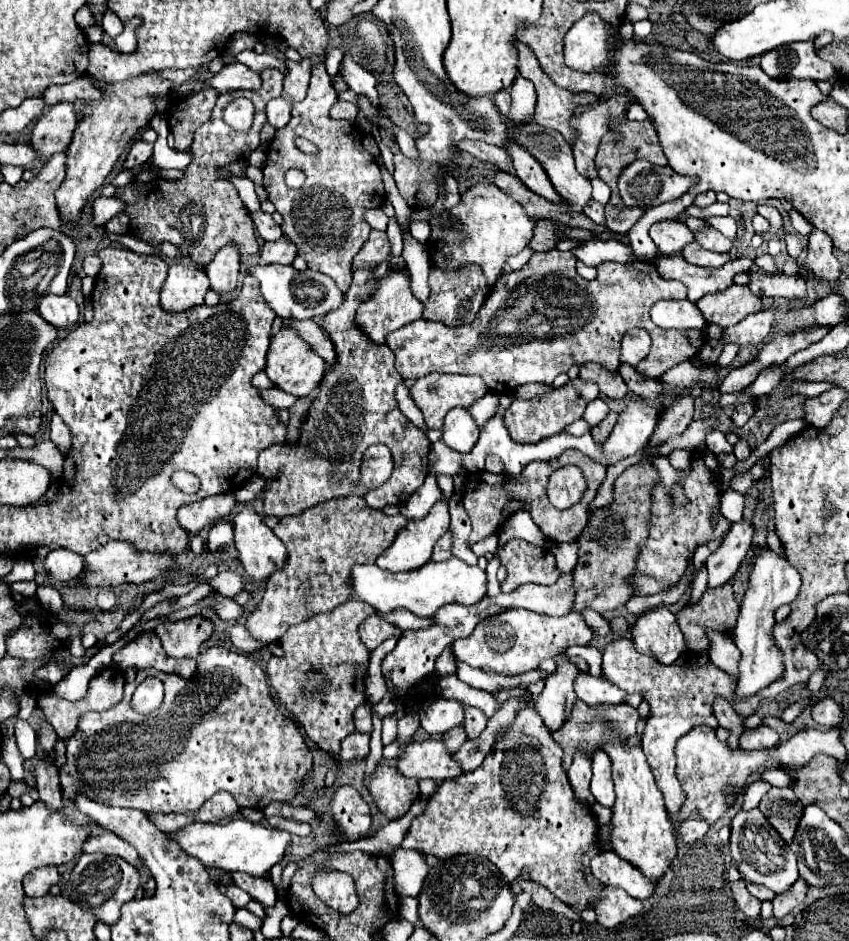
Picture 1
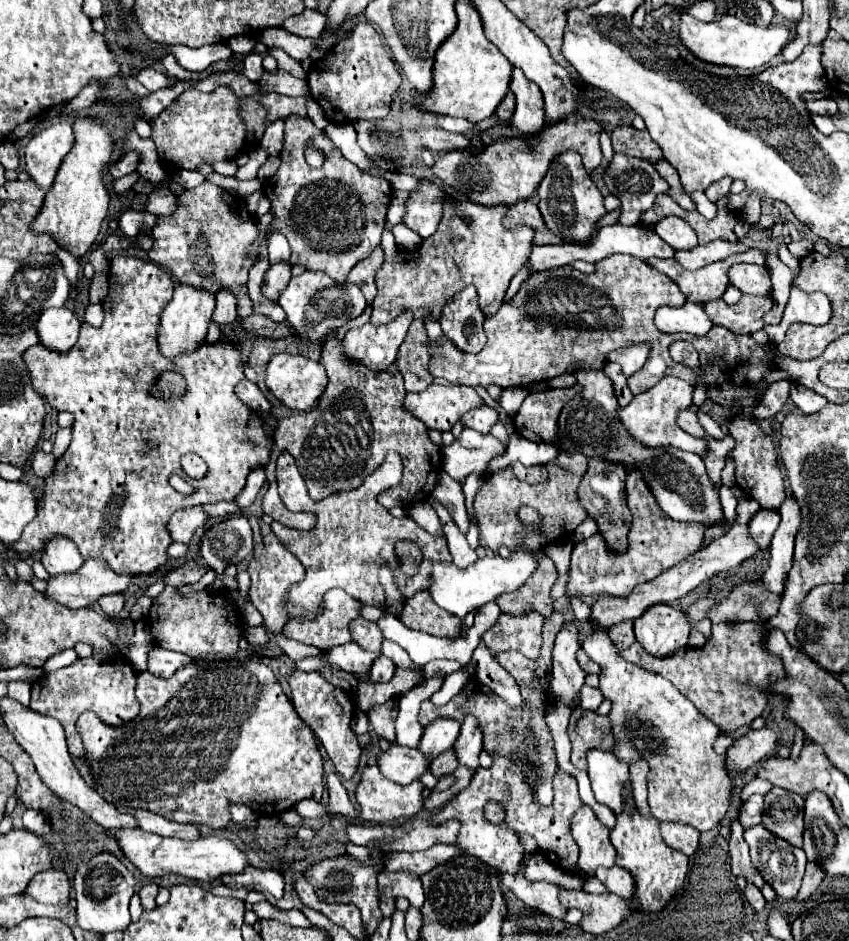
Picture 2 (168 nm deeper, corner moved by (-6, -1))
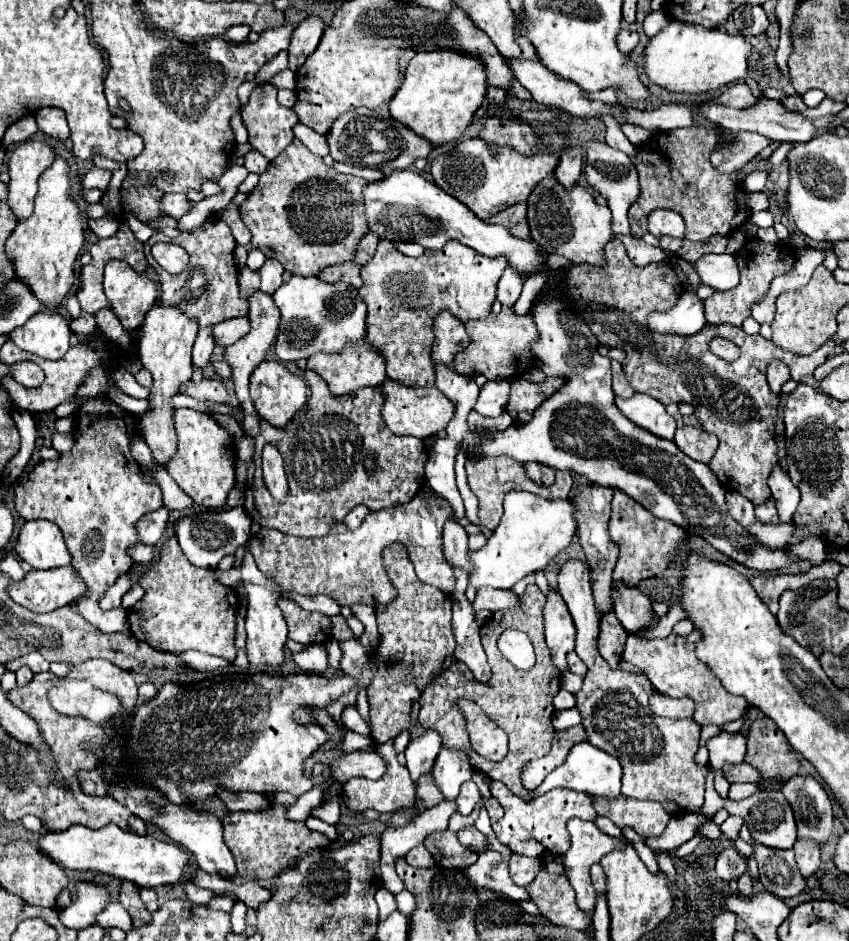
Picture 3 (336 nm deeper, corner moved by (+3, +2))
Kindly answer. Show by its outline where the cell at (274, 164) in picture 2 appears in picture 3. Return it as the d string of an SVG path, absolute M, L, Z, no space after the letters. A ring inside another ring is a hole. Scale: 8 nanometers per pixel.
M258 85L252 95L250 95L250 101L242 107L242 119L244 119L244 125L248 127L248 133L250 133L250 143L254 145L254 149L258 149L268 161L276 159L278 153L282 153L288 143L294 141L294 133L292 133L292 127L298 123L298 117L292 109L288 107L282 107L278 101L276 101L276 87L274 85Z

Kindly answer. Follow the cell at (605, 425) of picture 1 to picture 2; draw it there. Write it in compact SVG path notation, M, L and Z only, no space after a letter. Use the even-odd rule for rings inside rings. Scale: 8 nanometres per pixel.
M593 456L589 460L587 474L581 480L581 486L577 490L581 504L585 506L589 516L593 516L597 520L599 532L605 536L609 548L615 548L615 550L625 550L627 532L629 532L629 524L631 524L631 512L625 504L625 476L627 474L625 474L623 464L613 464L611 460Z

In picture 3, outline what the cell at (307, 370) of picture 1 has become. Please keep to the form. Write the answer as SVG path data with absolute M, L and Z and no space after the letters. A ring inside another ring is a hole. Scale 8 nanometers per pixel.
M262 361L254 373L250 375L250 397L254 401L254 407L258 411L258 415L268 421L274 427L284 427L292 421L292 417L302 409L302 405L306 403L306 383L292 375L284 365L276 363L276 361Z

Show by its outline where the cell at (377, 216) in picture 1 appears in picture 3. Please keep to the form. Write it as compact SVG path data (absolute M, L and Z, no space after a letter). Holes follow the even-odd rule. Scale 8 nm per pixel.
M380 241L374 259L362 267L360 277L364 285L358 289L362 301L368 305L368 343L384 357L386 373L390 379L406 387L432 387L436 373L430 361L430 347L434 343L432 325L438 313L448 311L456 315L460 323L468 319L484 319L490 315L490 307L496 299L496 281L506 269L504 257L484 257L458 241L448 241L440 251L426 251L422 257L402 255L392 243Z

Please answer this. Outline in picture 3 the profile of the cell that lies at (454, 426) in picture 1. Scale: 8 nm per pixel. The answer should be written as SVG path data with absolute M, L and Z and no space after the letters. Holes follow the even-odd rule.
M488 381L480 389L480 397L476 401L476 411L488 417L498 417L504 413L510 397L510 381Z

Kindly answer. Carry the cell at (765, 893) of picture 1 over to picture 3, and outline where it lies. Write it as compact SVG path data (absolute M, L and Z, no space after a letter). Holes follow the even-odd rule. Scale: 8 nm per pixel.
M732 847L724 849L724 851L718 855L718 861L716 861L716 875L718 875L722 881L738 879L746 869L748 869L746 859L744 859L742 855L738 855Z

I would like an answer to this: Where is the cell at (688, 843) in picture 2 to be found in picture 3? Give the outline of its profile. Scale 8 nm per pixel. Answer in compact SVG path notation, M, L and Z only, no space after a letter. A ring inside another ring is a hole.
M620 795L616 799L592 797L592 805L598 815L608 817L620 829L634 829L640 837L658 837L670 821L666 809L656 801L636 801Z

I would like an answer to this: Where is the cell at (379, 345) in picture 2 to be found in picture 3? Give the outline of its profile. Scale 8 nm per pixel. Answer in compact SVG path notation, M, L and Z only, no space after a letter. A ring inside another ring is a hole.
M362 341L358 345L348 345L340 355L314 355L308 359L308 369L318 373L326 383L332 395L348 395L352 391L364 389L364 387L376 387L386 381L386 369L384 359L370 347L368 341Z

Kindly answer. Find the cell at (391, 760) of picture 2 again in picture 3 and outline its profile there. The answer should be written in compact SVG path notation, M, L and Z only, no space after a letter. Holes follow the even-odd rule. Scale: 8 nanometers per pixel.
M354 751L346 753L330 763L330 777L334 785L344 785L352 777L380 779L386 771L382 757L376 751Z

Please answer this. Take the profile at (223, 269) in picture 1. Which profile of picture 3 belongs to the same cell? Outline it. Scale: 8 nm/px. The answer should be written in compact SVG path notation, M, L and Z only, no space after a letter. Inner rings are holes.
M212 327L200 329L200 331L198 331L198 337L196 337L196 343L194 343L194 353L192 353L194 369L204 369L204 367L208 367L208 361L210 361L212 349L214 349Z

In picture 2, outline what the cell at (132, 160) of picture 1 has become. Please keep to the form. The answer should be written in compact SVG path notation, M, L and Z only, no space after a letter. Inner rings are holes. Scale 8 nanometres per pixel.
M127 152L119 160L115 160L109 170L111 170L113 178L121 178L125 174L131 174L137 168L137 164L139 164L139 154L137 152Z

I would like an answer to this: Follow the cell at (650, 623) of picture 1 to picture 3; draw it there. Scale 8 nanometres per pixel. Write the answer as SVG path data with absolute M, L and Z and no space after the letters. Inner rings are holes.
M620 581L614 583L612 613L628 633L652 627L658 621L658 617L652 613L650 599L638 587L626 587L620 585Z

